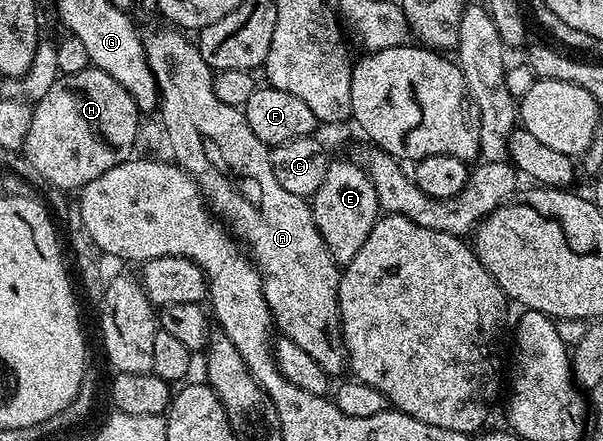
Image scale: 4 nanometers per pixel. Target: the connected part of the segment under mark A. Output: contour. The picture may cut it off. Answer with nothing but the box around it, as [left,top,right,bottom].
[143,28,348,376]

